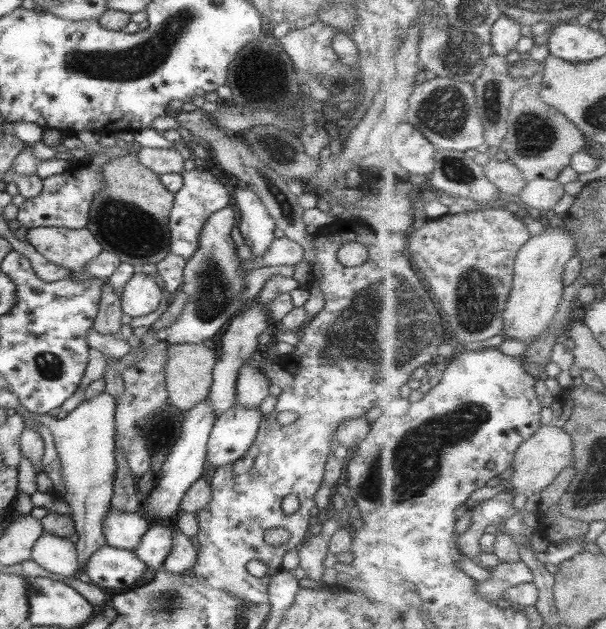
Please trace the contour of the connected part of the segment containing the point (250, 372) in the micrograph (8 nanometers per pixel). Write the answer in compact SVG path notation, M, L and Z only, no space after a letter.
M248 364L238 370L235 382L235 402L245 409L257 409L261 402L269 395L270 380L259 369Z

